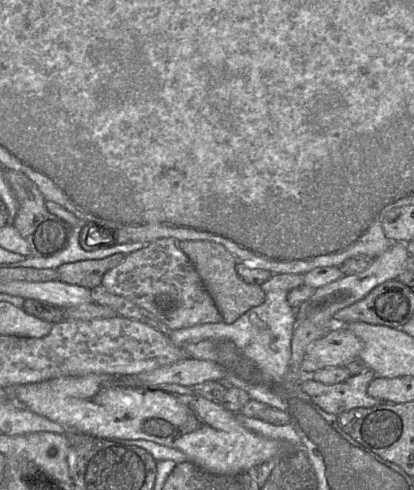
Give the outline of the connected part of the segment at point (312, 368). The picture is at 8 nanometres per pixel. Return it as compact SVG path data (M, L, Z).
M333 326L323 337L309 344L301 370L303 375L331 367L345 367L358 357L363 344L344 326Z

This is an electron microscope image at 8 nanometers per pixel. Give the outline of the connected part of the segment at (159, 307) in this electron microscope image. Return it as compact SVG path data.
M171 238L156 240L125 255L120 264L104 274L101 286L153 314L167 331L222 322L222 315L195 267Z

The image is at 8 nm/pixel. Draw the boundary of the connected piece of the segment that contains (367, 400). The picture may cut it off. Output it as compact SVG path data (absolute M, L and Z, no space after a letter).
M367 369L332 385L304 377L300 386L322 410L337 416L355 408L370 408L382 403L367 393L368 386L375 377L375 373Z

